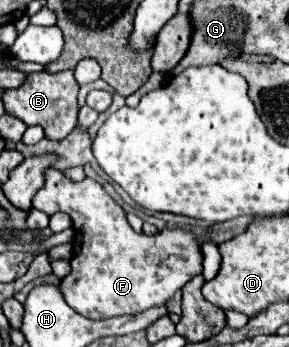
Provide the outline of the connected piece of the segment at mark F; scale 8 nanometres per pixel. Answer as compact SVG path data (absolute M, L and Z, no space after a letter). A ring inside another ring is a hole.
M49 168L45 172L45 184L33 198L33 208L55 214L65 212L73 220L73 258L71 258L71 274L61 280L61 292L71 308L91 320L105 320L123 314L139 314L153 306L165 306L165 302L191 280L193 274L201 274L201 250L199 242L193 234L185 230L161 230L157 236L145 236L143 232L137 234L129 222L123 208L103 190L103 186L91 178L81 182L71 182L63 176L63 172Z

